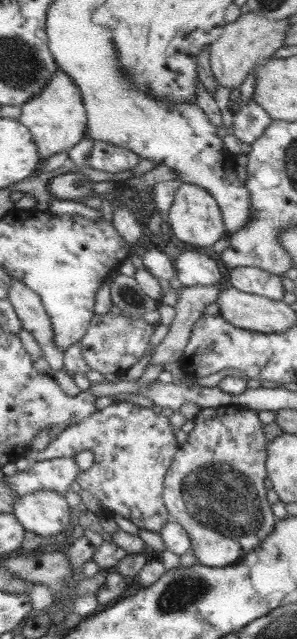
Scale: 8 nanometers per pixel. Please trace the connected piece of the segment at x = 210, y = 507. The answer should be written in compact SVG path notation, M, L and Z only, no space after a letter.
M243 405L200 408L193 422L194 429L189 433L188 441L179 447L165 476L163 503L170 520L178 522L188 534L192 553L199 564L225 567L237 563L252 551L276 524L272 505L267 501L269 484L265 462L269 441L263 433L258 410Z

